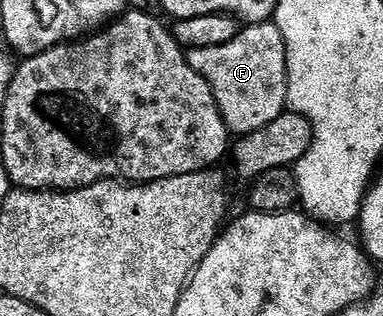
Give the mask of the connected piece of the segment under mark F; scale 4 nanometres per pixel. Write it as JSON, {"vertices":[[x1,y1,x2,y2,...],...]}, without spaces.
{"vertices":[[251,23,243,28,235,39,219,47,198,47,188,55,192,69,210,83,227,127,238,137,264,129,288,107,286,42,277,23]]}

